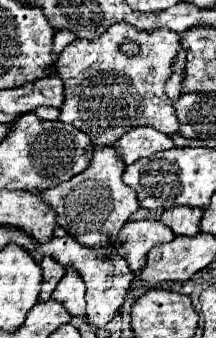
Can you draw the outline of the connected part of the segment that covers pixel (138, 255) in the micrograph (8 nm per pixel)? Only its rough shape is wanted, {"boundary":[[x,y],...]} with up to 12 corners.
{"boundary":[[130,221],[114,247],[134,273],[176,235],[162,221]]}

